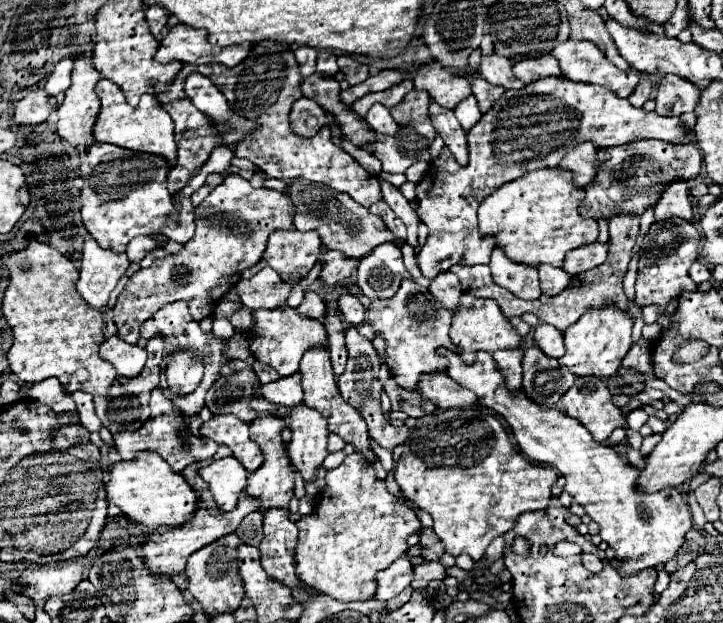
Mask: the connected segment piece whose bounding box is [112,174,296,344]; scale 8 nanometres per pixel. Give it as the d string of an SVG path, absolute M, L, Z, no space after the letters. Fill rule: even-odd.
M226 174L222 184L196 208L196 234L184 248L130 276L112 308L118 336L136 344L140 338L140 324L174 300L184 300L196 322L211 316L218 300L240 282L242 272L262 258L270 232L292 228L294 212L292 202L282 192L252 188L252 184L238 174Z

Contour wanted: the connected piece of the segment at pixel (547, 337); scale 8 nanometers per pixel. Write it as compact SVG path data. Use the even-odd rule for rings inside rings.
M540 324L536 328L534 342L536 342L538 348L542 348L544 354L548 354L552 358L564 356L564 338L562 338L562 332L552 328L550 324Z

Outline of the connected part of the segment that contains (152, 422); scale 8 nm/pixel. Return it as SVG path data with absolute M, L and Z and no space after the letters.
M154 388L150 394L150 410L152 410L150 420L146 420L138 430L134 430L134 432L124 430L124 432L114 434L114 448L118 450L122 460L130 460L132 452L138 452L138 450L156 450L172 466L174 472L182 472L184 466L188 466L192 462L200 462L200 460L210 460L214 456L218 444L214 440L208 440L206 436L204 438L192 436L186 430L180 430L182 414L174 406L174 402L164 396L164 392L160 388Z

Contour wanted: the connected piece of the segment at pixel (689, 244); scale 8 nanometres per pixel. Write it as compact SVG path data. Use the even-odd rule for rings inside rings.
M668 220L660 226L660 222L652 224L648 234L642 240L642 250L640 250L640 260L638 260L638 278L636 278L636 304L638 306L648 306L648 304L658 304L660 316L658 324L662 328L670 326L670 316L664 314L666 302L674 296L680 296L684 290L696 290L696 282L688 276L688 270L692 262L698 258L698 248L700 248L700 234L694 228L692 222L688 220Z

